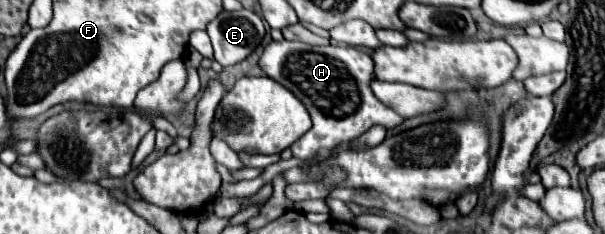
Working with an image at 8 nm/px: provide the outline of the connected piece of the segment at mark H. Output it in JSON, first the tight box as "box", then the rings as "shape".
{"box":[260,40,402,158],"shape":[[[288,40],[270,42],[260,58],[260,66],[266,76],[282,82],[282,86],[296,94],[312,116],[314,126],[290,146],[294,158],[314,158],[316,154],[328,152],[342,142],[358,138],[374,124],[392,128],[402,122],[394,110],[384,106],[372,94],[370,80],[374,76],[374,62],[366,52],[354,46],[310,46]]]}

